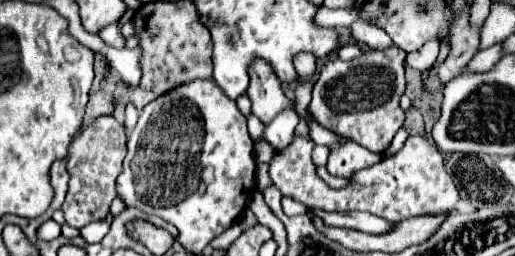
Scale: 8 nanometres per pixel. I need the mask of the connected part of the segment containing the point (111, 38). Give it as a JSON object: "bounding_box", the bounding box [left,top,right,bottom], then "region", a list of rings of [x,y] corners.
{"bounding_box":[97,25,125,49],"region":[[[107,25],[107,27],[103,27],[99,33],[97,33],[107,45],[111,45],[111,47],[117,47],[117,49],[123,49],[123,43],[125,43],[125,39],[123,39],[123,35],[121,35],[121,31],[117,29],[117,27],[113,27],[113,25]]]}

